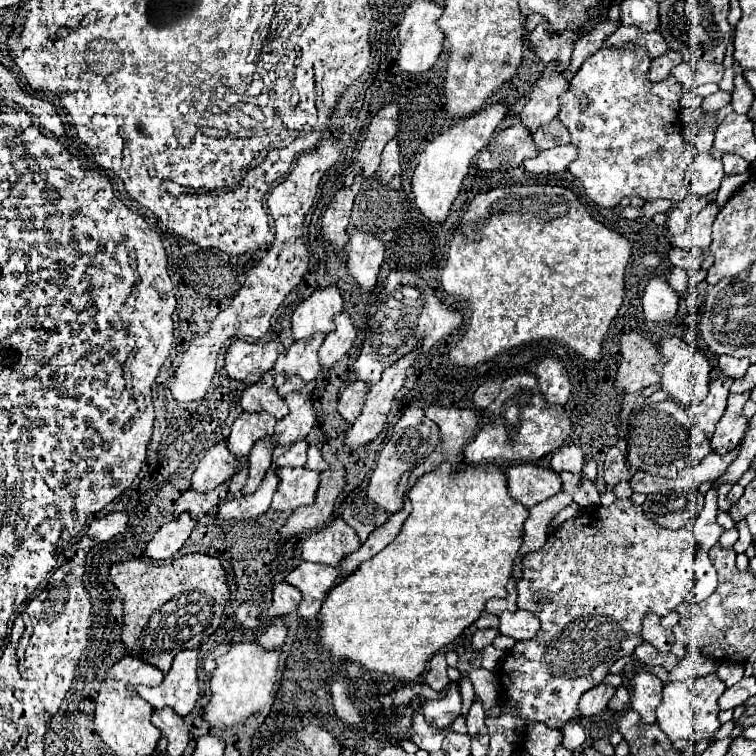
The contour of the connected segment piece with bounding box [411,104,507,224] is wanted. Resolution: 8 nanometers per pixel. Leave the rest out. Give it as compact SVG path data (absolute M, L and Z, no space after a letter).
M491 104L483 110L479 110L477 114L471 114L467 118L459 120L459 124L451 124L447 130L437 134L427 144L427 148L419 154L419 162L417 162L415 174L411 178L411 186L413 186L417 210L423 216L427 216L433 224L441 224L447 218L449 208L461 190L461 182L467 176L473 158L489 144L495 128L503 120L505 112L507 112L505 104Z

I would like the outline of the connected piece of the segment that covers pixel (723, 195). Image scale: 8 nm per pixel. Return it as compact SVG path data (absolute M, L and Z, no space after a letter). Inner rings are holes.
M737 174L737 176L727 176L725 180L723 180L723 184L721 184L721 188L719 188L719 192L717 192L717 204L719 206L723 206L725 202L727 202L727 198L741 186L741 184L745 184L749 180L749 176L745 176L745 174Z

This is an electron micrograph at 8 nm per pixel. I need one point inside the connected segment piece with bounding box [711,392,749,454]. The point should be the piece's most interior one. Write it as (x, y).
(729, 431)

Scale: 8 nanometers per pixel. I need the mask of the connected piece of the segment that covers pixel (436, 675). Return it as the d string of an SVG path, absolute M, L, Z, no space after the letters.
M435 654L429 660L429 668L427 668L423 680L425 680L427 686L431 686L437 692L441 692L449 684L449 678L447 678L447 662L445 662L445 656L443 654Z

